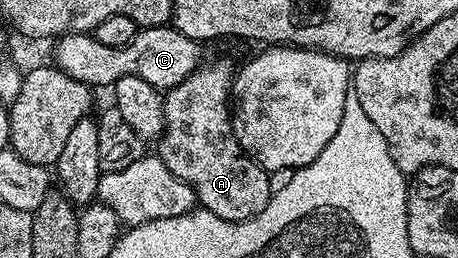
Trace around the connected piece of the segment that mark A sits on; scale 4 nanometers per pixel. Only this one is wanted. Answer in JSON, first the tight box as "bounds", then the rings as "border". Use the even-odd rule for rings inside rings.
{"bounds":[158,59,272,223],"border":[[[224,59],[201,62],[178,85],[164,95],[164,132],[158,146],[158,158],[196,194],[197,204],[226,221],[241,223],[268,204],[272,195],[268,172],[259,167],[238,145],[232,132],[230,96],[234,67]]]}

